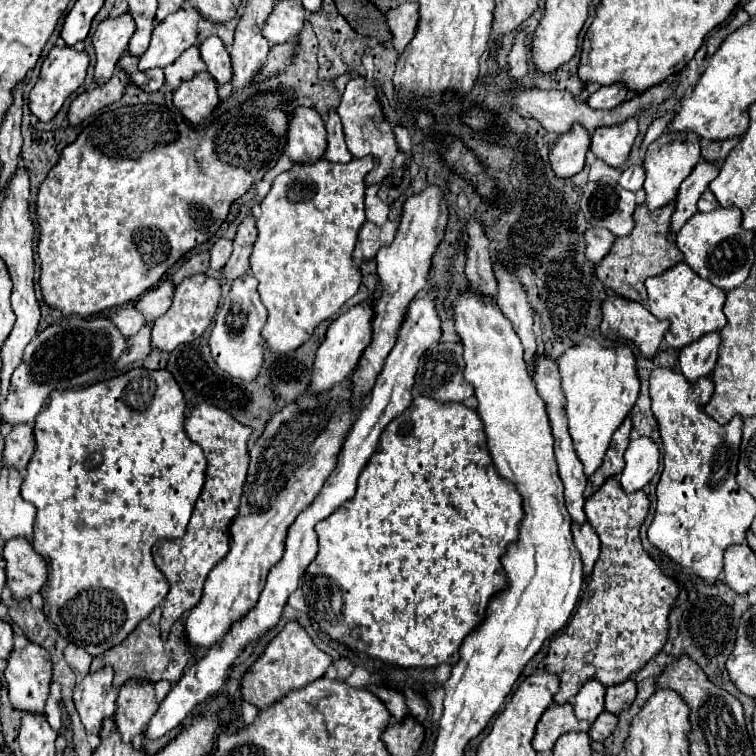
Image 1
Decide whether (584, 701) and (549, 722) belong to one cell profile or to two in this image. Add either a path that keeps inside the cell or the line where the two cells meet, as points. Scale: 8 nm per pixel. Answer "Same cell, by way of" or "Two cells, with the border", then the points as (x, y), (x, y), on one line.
Two cells, with the border (571, 702), (573, 705), (575, 716), (579, 720), (584, 720), (585, 722), (588, 722), (590, 725)

